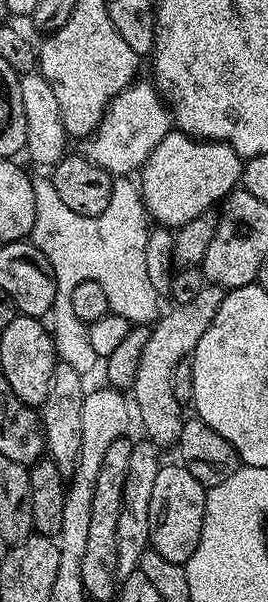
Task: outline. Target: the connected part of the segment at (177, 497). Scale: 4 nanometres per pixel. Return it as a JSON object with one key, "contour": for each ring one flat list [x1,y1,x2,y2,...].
{"contour":[[183,464,177,466,162,465,155,476,155,485,151,491,151,528,149,544,159,556,171,560,171,564,184,566,191,560,195,548,199,548,199,540,203,532,203,516,205,515,205,495,207,487]]}

